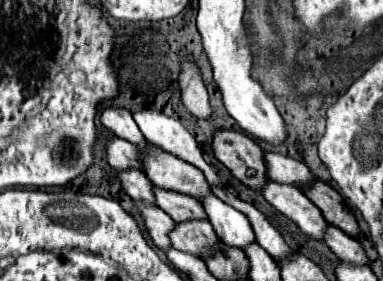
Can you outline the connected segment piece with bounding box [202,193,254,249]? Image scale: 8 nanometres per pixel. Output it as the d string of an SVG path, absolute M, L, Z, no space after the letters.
M206 193L206 197L202 197L202 207L206 209L206 215L216 235L224 243L244 249L242 245L248 245L254 241L254 233L246 215L238 213L234 207L226 205L224 201L218 201L214 193Z

